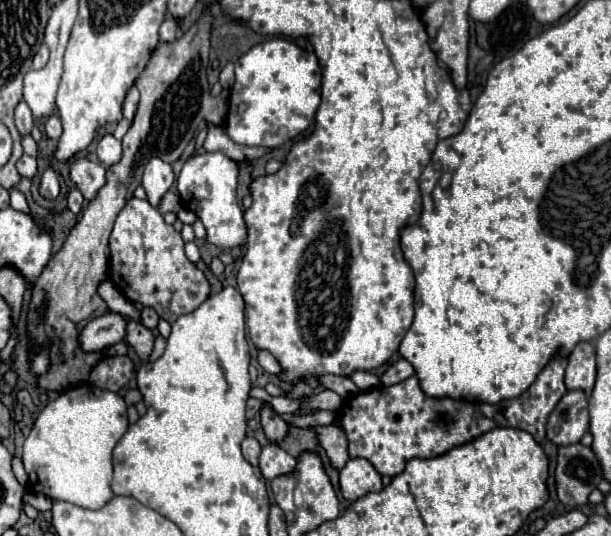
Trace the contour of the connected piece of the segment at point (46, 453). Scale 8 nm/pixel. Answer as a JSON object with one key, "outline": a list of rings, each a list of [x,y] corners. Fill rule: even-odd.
{"outline":[[[91,385],[73,387],[65,393],[61,393],[55,401],[51,401],[35,419],[31,433],[25,439],[23,445],[23,465],[29,475],[27,489],[33,493],[43,493],[51,499],[67,501],[85,509],[99,509],[103,507],[111,497],[111,477],[113,477],[113,461],[111,453],[117,441],[127,431],[127,405],[121,395],[111,391],[99,391]]]}

